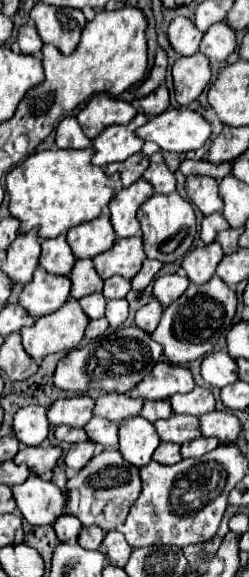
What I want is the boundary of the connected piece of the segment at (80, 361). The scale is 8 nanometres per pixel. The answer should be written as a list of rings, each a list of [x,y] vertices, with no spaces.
[[[122,326],[108,328],[102,338],[88,342],[82,348],[70,350],[60,358],[58,368],[54,372],[54,384],[62,390],[72,390],[84,394],[88,390],[106,390],[106,392],[130,392],[142,378],[154,368],[154,364],[162,356],[162,346],[152,340],[146,330],[138,326]]]

